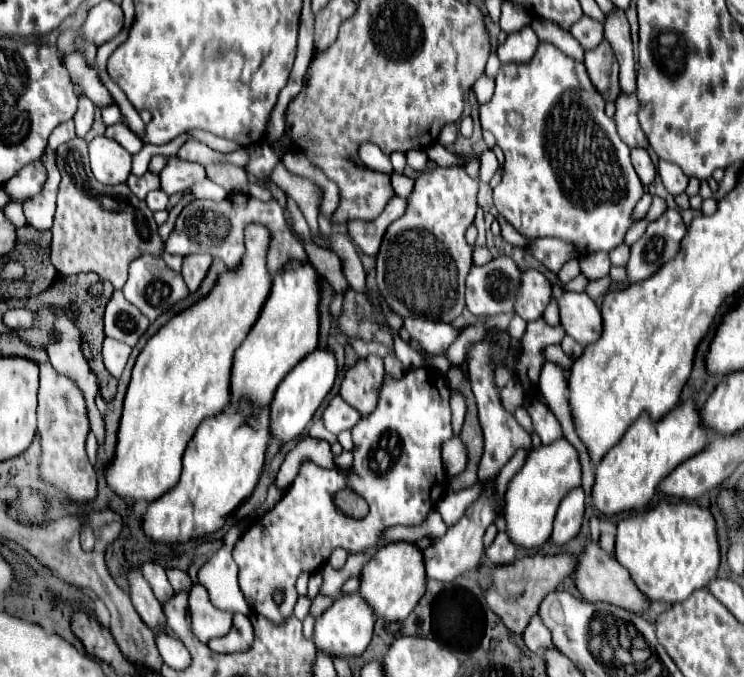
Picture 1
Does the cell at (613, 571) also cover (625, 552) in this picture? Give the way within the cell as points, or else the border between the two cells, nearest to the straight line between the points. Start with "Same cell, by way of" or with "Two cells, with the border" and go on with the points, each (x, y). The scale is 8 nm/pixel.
Two cells, with the border (614, 556), (618, 563), (628, 570), (636, 587), (649, 599)

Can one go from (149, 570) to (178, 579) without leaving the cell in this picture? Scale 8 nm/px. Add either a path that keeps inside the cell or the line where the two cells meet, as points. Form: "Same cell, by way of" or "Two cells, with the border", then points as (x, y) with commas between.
Two cells, with the border (166, 568), (165, 570), (168, 581), (170, 582), (170, 585), (172, 585), (172, 587), (174, 588), (175, 592)

